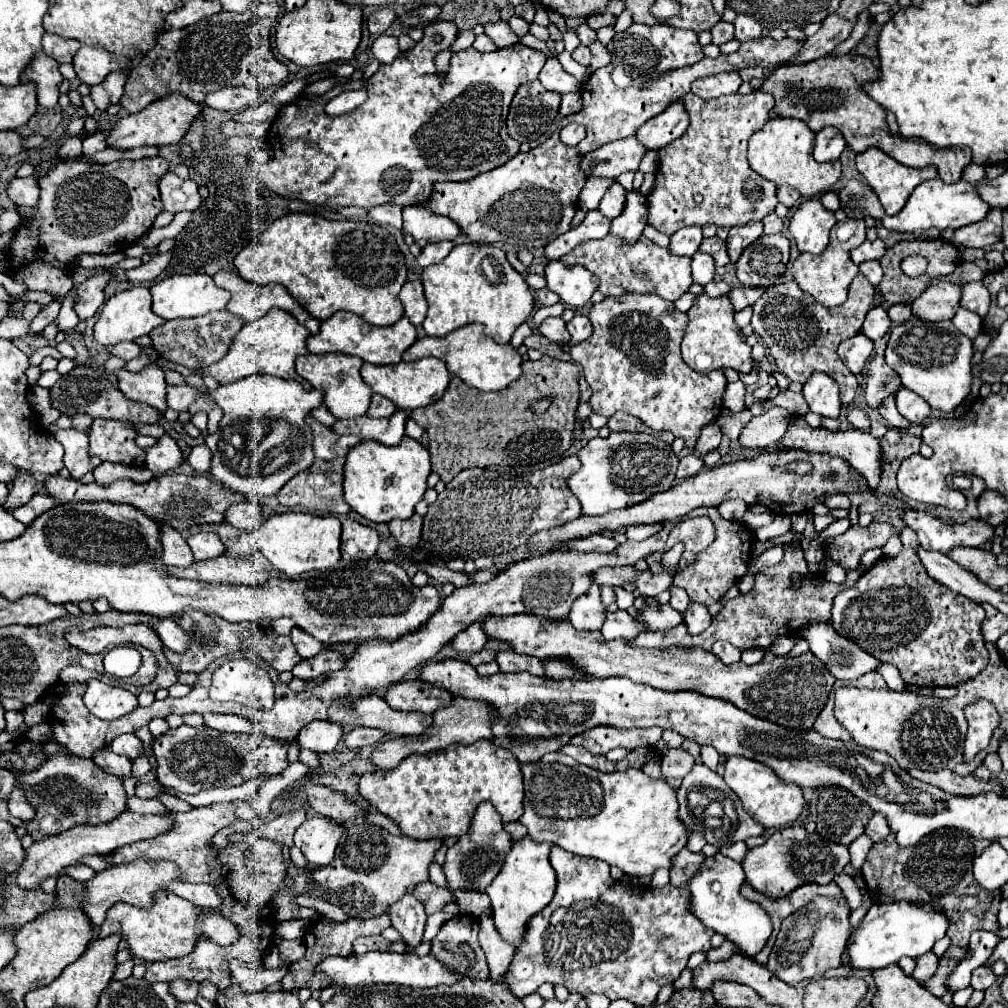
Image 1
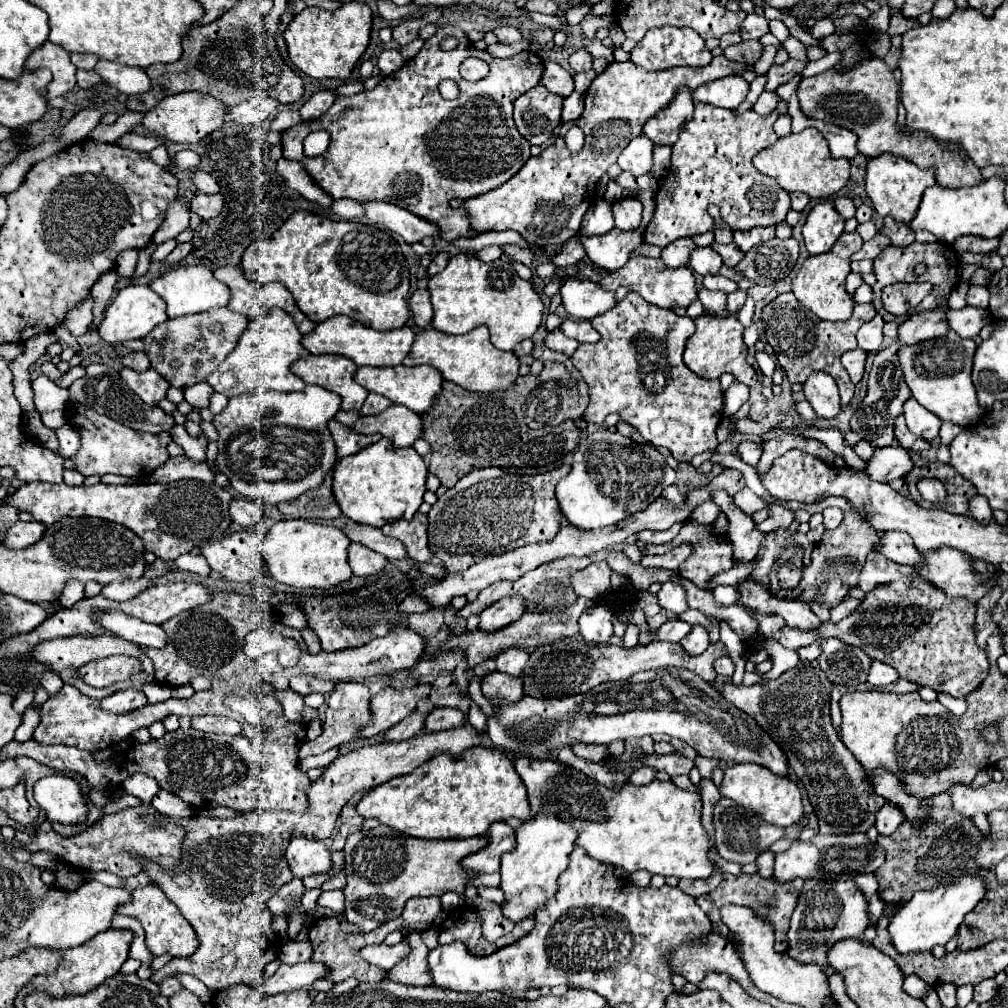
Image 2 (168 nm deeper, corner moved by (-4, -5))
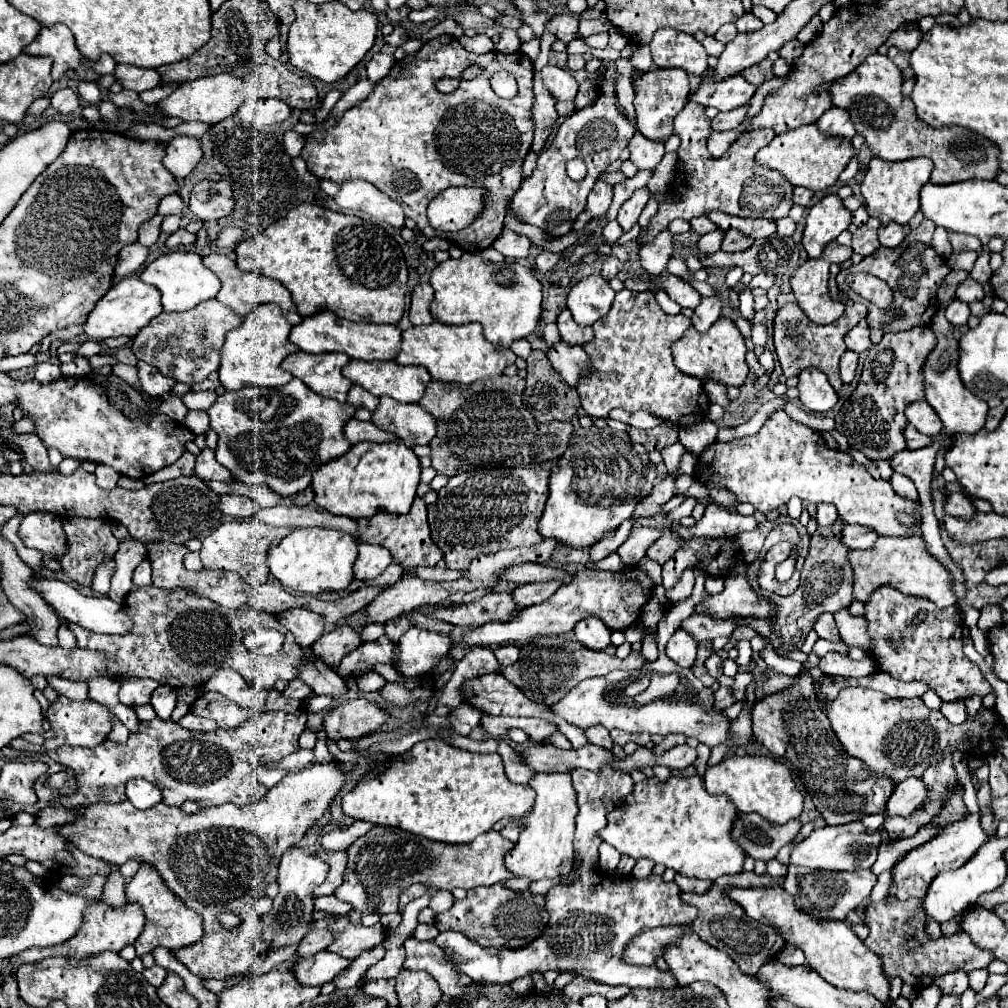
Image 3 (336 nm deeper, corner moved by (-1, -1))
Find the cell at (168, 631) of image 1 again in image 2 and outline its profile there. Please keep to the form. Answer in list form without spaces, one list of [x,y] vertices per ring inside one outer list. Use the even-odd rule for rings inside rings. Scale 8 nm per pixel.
[[[120,611],[94,613],[94,617],[98,617],[102,627],[106,627],[114,635],[124,637],[126,641],[140,643],[144,647],[164,647],[168,643],[168,635],[160,625],[144,623],[136,617],[128,617]]]

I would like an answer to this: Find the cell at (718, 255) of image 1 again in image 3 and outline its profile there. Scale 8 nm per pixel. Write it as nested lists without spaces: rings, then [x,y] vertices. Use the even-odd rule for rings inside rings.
[[[729,229],[725,233],[725,241],[723,241],[721,249],[729,251],[729,253],[737,253],[737,251],[749,249],[751,245],[753,245],[753,237],[747,237],[741,231],[737,231],[737,229]]]

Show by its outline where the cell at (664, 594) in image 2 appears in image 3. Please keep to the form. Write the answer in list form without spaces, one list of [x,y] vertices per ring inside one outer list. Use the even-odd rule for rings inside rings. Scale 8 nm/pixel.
[[[693,537],[683,541],[677,553],[663,565],[663,587],[671,589],[685,569],[701,567],[707,572],[711,564],[711,575],[727,577],[731,563],[735,561],[735,541],[731,537]]]

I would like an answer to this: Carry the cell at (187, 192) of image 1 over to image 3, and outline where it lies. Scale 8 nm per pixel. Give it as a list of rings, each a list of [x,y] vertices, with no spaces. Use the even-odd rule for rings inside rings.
[[[199,181],[189,197],[191,213],[201,221],[217,221],[227,217],[235,207],[231,183],[221,181]]]

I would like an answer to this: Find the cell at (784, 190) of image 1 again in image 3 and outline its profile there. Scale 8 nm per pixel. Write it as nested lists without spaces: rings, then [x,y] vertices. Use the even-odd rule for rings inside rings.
[[[795,187],[795,191],[793,191],[793,201],[797,205],[807,207],[811,203],[811,197],[813,197],[813,191],[807,189],[807,187]]]

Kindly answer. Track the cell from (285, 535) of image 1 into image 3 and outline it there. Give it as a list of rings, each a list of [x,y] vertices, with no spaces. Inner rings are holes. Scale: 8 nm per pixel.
[[[295,527],[277,547],[271,549],[267,565],[271,573],[281,581],[283,587],[297,593],[327,593],[343,591],[353,581],[353,563],[357,559],[357,541],[343,531],[335,529],[299,529]]]

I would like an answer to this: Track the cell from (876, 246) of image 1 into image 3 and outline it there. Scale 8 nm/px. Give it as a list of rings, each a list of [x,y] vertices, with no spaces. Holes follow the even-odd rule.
[[[869,219],[863,227],[859,227],[855,233],[853,233],[853,251],[859,253],[861,257],[867,257],[871,253],[875,253],[881,243],[877,239],[877,231],[879,231],[879,221],[877,219]]]

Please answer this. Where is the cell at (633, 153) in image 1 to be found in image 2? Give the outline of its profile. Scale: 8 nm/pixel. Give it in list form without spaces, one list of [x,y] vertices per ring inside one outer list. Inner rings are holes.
[[[640,135],[636,139],[632,139],[624,151],[618,157],[618,165],[622,171],[632,173],[634,177],[640,177],[644,173],[650,173],[650,165],[652,165],[652,149],[654,143],[648,141],[648,137]]]

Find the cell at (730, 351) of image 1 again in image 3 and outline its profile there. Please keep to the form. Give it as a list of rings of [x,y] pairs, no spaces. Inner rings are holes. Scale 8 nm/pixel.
[[[719,319],[711,325],[709,331],[705,333],[697,333],[693,327],[689,327],[683,337],[679,341],[675,341],[671,345],[671,353],[673,353],[673,363],[677,365],[677,369],[685,375],[697,377],[701,381],[713,379],[719,381],[723,385],[735,385],[741,387],[747,379],[749,367],[745,363],[745,343],[743,343],[743,335],[739,333],[739,329],[735,327],[733,321],[729,319]]]

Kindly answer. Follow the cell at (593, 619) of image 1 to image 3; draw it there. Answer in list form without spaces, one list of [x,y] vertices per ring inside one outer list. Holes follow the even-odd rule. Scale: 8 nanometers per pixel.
[[[587,617],[585,621],[579,621],[573,629],[577,641],[593,651],[603,651],[611,641],[611,631],[603,621],[597,621],[597,617]]]

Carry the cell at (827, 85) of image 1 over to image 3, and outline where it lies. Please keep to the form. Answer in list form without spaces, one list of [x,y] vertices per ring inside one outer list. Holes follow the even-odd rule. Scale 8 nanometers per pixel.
[[[875,53],[875,55],[869,55],[853,73],[835,81],[829,87],[829,91],[833,95],[833,105],[845,107],[851,113],[851,121],[853,121],[857,133],[861,133],[865,137],[865,143],[869,145],[869,149],[873,151],[875,157],[881,157],[885,161],[905,161],[905,159],[913,159],[913,157],[929,157],[934,164],[930,181],[935,185],[949,185],[949,183],[967,181],[967,179],[995,179],[997,177],[999,147],[991,139],[987,139],[971,129],[957,127],[957,125],[939,127],[939,129],[929,127],[915,115],[915,105],[909,97],[903,95],[901,85],[903,85],[903,77],[901,77],[899,67],[887,55]]]

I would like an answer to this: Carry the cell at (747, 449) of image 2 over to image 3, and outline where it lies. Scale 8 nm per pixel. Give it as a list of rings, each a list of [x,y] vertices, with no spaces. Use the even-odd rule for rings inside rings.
[[[777,411],[771,419],[765,421],[765,425],[759,429],[757,435],[751,437],[743,437],[743,439],[731,439],[731,441],[713,441],[701,455],[693,473],[699,481],[703,483],[713,483],[719,487],[725,487],[729,493],[733,493],[737,497],[739,503],[751,503],[755,509],[759,509],[761,513],[769,513],[771,509],[777,509],[781,505],[785,505],[791,497],[799,497],[803,501],[809,503],[831,503],[837,507],[837,513],[841,517],[843,523],[855,523],[855,525],[865,525],[871,527],[875,533],[879,535],[889,535],[889,537],[911,537],[919,533],[919,525],[921,525],[921,513],[919,513],[919,505],[899,497],[893,489],[889,481],[877,481],[873,479],[867,469],[859,463],[855,463],[847,453],[829,449],[823,435],[789,419],[789,415],[785,411]],[[897,511],[907,511],[911,513],[917,523],[913,527],[905,527],[901,525],[895,515]]]

